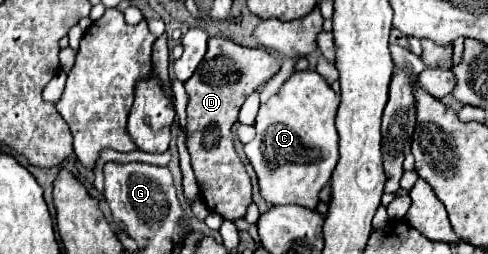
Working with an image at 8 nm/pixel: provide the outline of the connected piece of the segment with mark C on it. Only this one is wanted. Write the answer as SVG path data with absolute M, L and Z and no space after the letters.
M315 70L293 72L279 92L259 108L255 122L257 136L245 144L245 154L257 172L261 196L269 204L317 206L319 192L329 182L339 158L335 130L337 108L339 96Z

